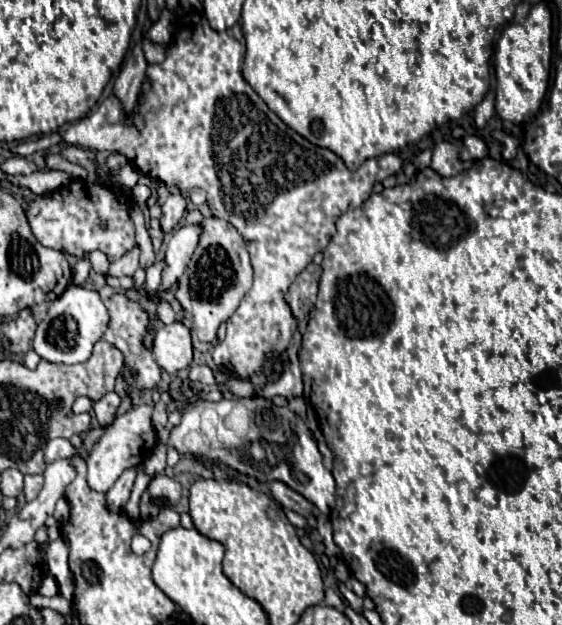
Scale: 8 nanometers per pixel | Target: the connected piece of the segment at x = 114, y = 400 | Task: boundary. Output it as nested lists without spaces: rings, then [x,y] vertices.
[[[106,392],[100,400],[94,402],[94,412],[100,424],[110,424],[114,420],[114,412],[120,404],[120,396],[116,392]]]

